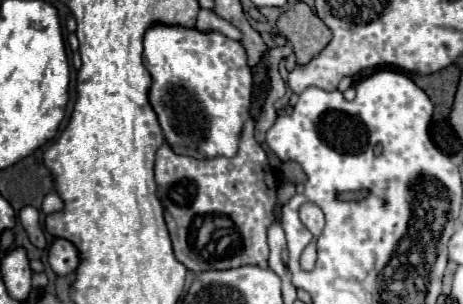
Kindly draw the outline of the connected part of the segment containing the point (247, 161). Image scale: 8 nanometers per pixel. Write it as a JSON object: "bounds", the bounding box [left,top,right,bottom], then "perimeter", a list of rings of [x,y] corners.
{"bounds":[155,121,277,273],"perimeter":[[[245,121],[239,149],[235,157],[215,157],[215,159],[193,159],[173,153],[169,143],[163,143],[155,159],[155,181],[157,197],[165,207],[165,221],[171,233],[175,257],[193,273],[203,271],[223,271],[243,265],[267,267],[269,245],[267,227],[275,221],[273,209],[277,203],[277,177],[267,163],[267,155],[261,145],[253,139],[253,121]]]}

